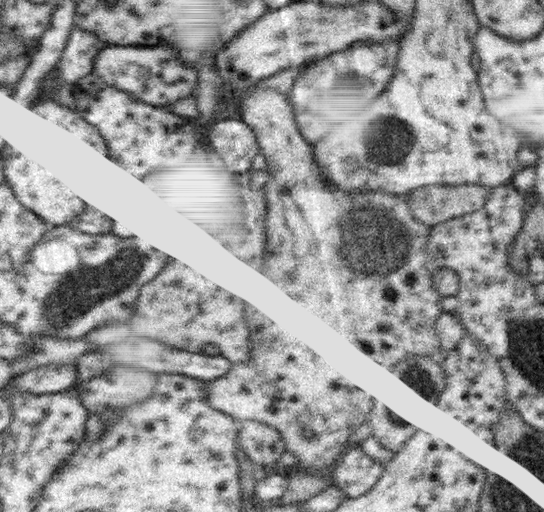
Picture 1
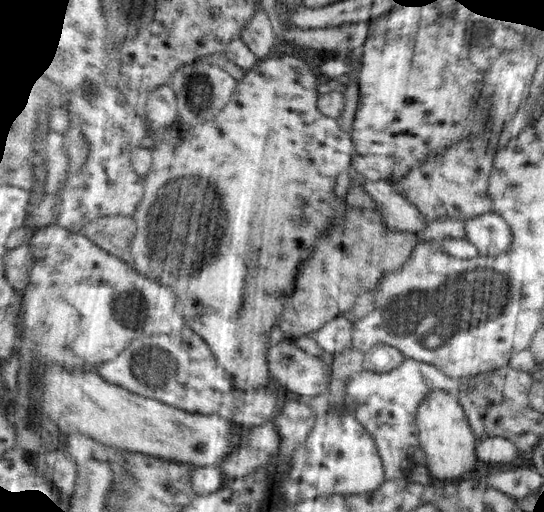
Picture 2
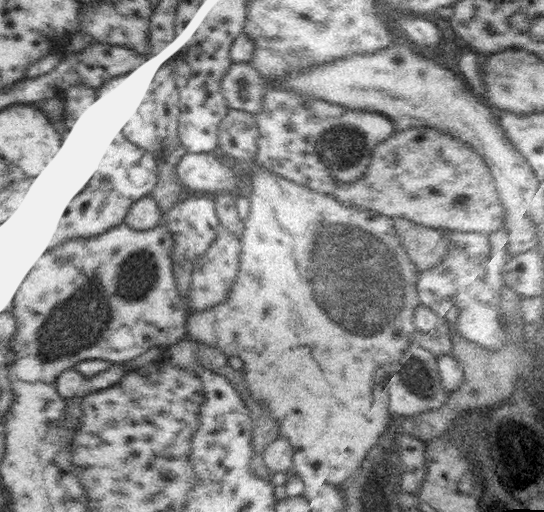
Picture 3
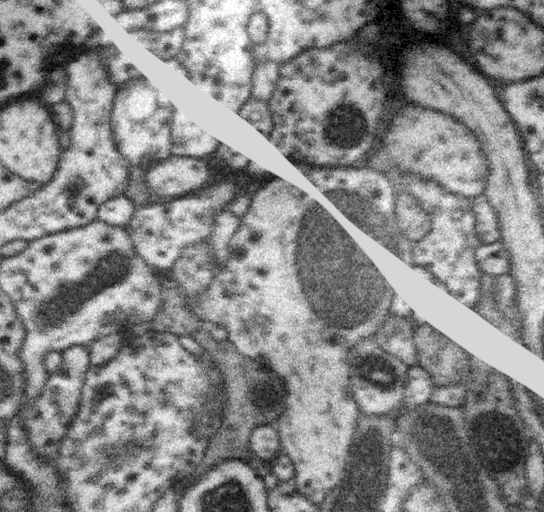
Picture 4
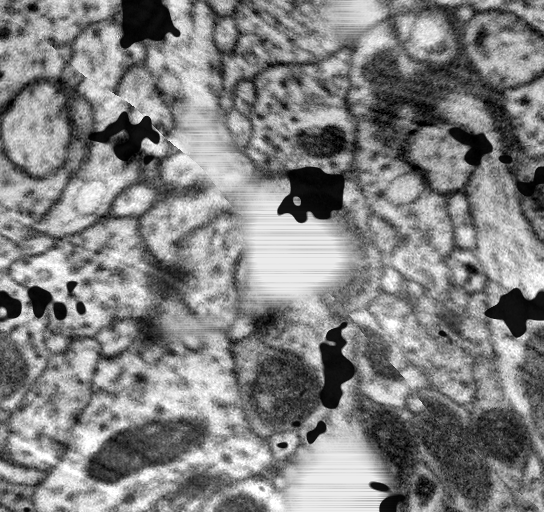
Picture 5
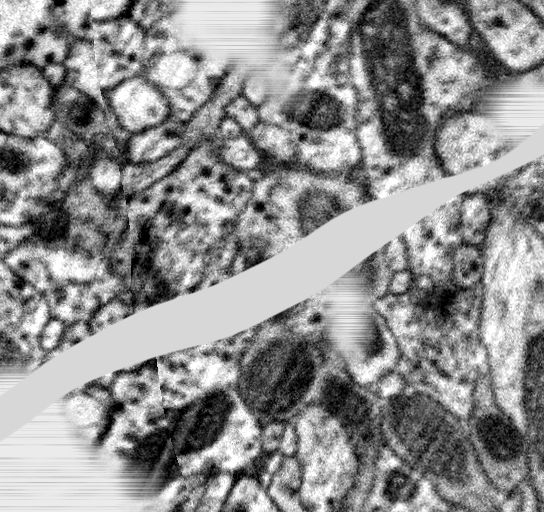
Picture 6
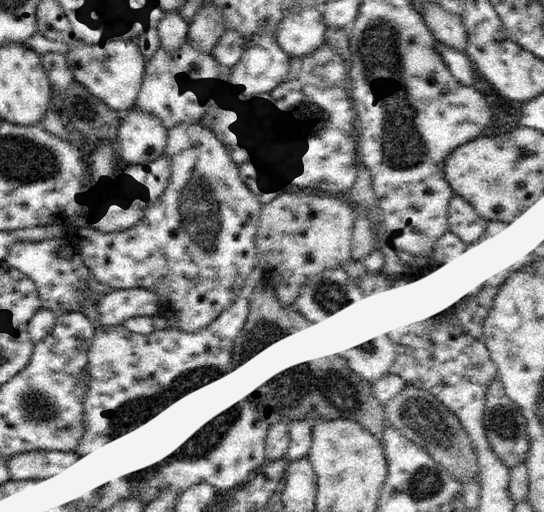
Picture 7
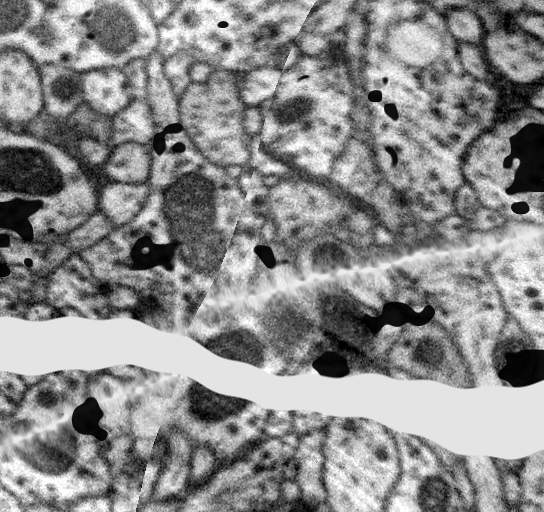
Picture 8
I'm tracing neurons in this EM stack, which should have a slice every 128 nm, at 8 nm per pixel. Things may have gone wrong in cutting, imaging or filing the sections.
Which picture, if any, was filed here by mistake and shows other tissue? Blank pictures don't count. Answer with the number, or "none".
none

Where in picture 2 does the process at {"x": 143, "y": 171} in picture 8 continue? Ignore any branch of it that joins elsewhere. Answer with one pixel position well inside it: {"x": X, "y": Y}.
{"x": 339, "y": 456}

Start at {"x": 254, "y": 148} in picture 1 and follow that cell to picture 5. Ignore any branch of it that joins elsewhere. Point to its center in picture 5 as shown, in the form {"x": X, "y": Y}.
{"x": 190, "y": 167}

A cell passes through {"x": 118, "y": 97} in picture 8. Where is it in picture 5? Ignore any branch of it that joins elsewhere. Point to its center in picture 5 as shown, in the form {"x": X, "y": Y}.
{"x": 98, "y": 59}

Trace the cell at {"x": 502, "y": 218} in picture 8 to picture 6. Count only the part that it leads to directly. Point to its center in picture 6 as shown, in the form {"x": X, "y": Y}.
{"x": 475, "y": 219}

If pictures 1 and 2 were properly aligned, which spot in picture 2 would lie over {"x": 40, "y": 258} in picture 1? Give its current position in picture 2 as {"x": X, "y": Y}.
{"x": 472, "y": 351}

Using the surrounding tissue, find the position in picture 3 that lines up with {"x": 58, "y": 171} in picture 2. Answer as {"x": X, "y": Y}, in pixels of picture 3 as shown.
{"x": 536, "y": 265}

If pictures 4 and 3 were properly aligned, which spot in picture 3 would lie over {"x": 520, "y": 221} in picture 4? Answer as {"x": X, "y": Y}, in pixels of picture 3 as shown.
{"x": 539, "y": 238}

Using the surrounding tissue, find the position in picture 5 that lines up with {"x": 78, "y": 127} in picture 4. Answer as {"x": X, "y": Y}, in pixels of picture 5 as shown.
{"x": 93, "y": 124}

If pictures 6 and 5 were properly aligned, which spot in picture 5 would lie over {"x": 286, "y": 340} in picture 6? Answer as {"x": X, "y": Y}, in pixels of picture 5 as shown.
{"x": 284, "y": 344}

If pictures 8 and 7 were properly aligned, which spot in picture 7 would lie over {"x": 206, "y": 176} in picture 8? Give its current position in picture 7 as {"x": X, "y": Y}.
{"x": 216, "y": 169}

